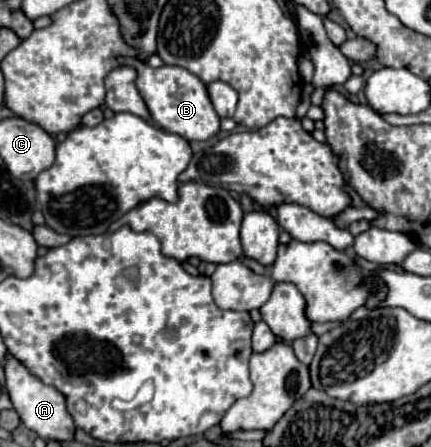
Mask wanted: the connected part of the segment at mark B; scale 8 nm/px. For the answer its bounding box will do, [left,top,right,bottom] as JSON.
[117,57,219,141]

